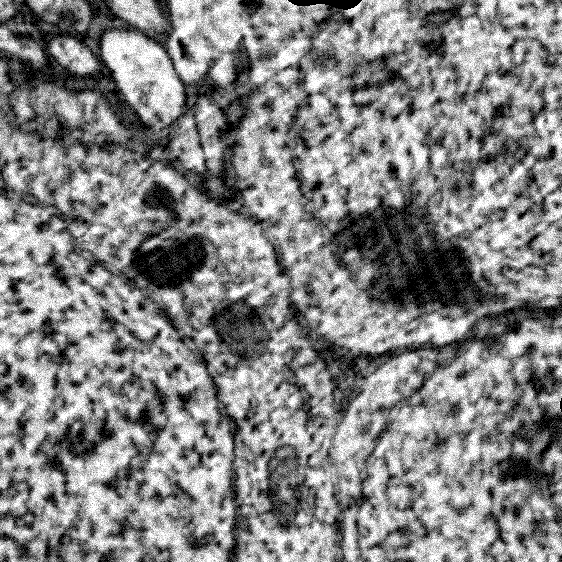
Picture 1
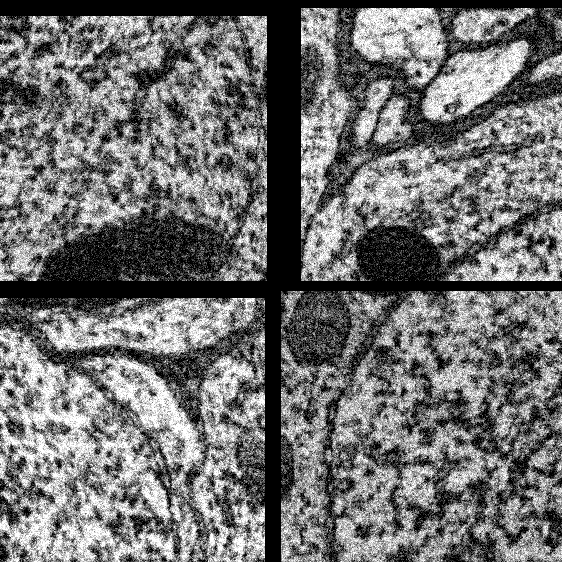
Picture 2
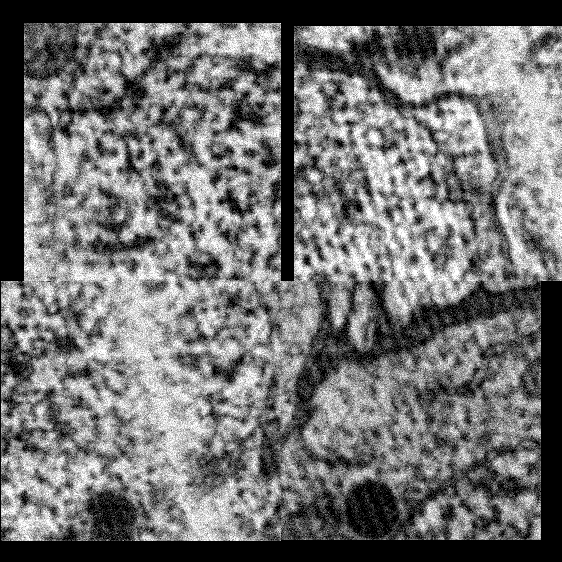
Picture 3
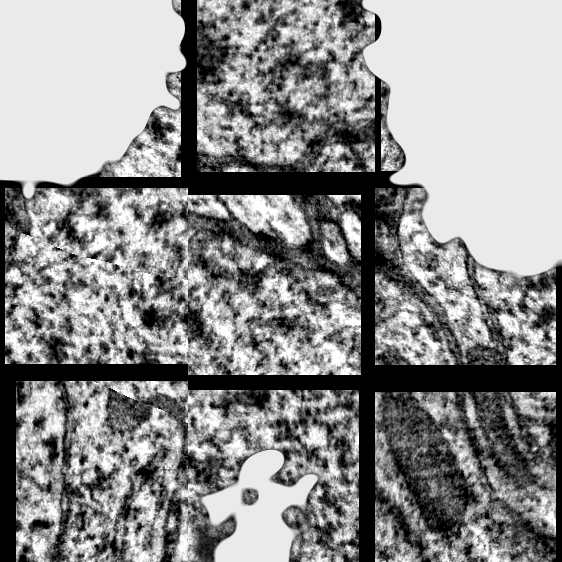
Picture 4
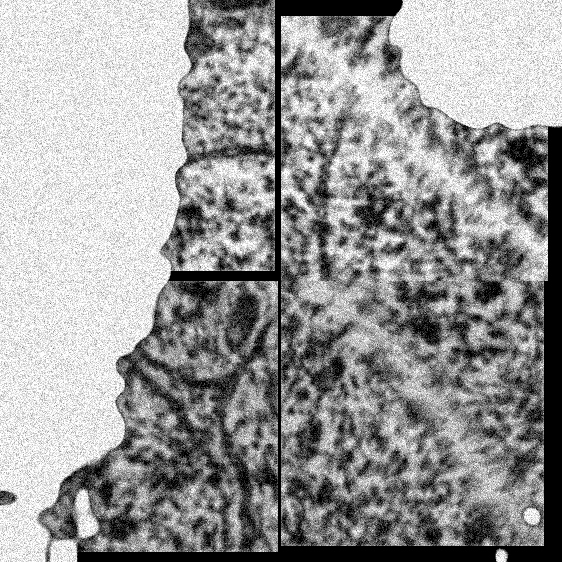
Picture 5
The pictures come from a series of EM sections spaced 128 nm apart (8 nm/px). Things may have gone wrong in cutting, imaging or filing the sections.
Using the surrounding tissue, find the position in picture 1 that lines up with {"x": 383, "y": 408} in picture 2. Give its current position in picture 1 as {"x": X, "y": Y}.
{"x": 183, "y": 408}

